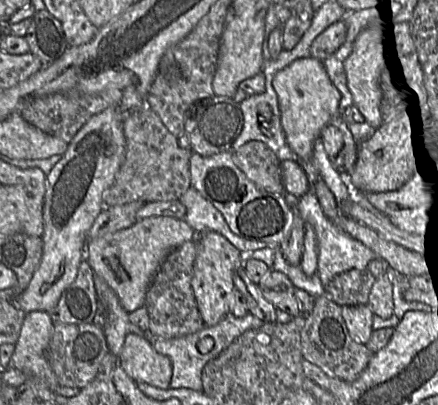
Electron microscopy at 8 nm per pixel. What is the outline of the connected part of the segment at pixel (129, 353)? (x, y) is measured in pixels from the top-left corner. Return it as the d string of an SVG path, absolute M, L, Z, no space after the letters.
M131 332L126 336L118 365L134 380L141 379L161 389L170 388L170 358L158 353L142 335Z

